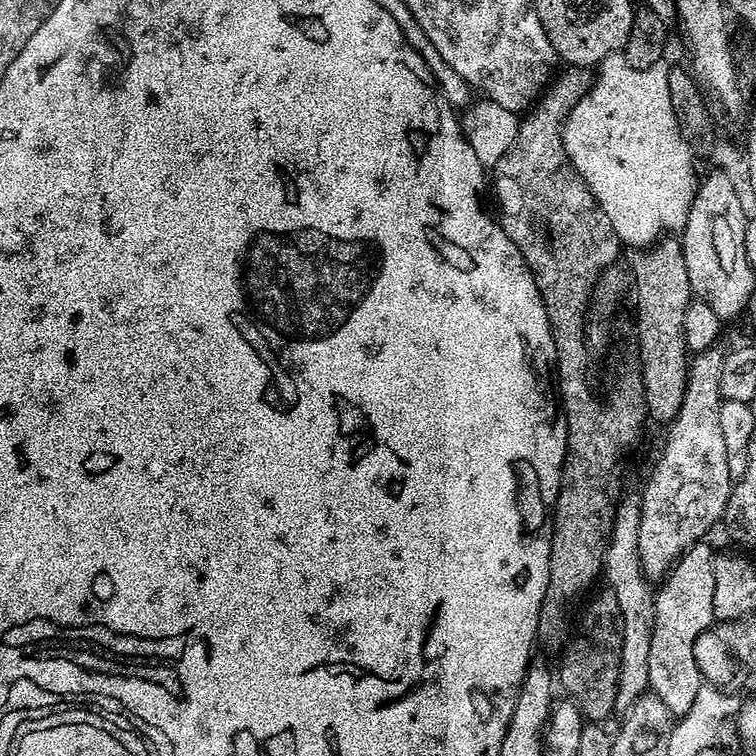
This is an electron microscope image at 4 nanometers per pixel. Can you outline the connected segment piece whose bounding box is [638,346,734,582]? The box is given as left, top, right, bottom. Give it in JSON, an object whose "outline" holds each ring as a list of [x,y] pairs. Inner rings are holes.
{"outline":[[[723,347],[708,348],[691,357],[688,367],[686,394],[682,406],[672,423],[667,425],[668,441],[660,461],[648,476],[648,485],[640,500],[640,530],[638,532],[638,552],[642,570],[653,582],[663,581],[684,552],[693,544],[703,541],[712,527],[721,523],[727,502],[732,493],[734,478],[730,466],[726,466],[726,442],[722,438],[722,418],[720,417],[720,383],[722,382],[722,362],[726,352]]]}

